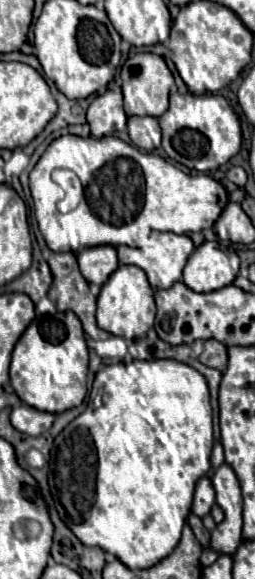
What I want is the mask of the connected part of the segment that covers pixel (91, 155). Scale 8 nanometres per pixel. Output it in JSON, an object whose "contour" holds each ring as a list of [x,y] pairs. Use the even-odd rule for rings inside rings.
{"contour":[[[63,135],[55,139],[47,151],[41,155],[35,169],[29,173],[29,187],[35,203],[35,217],[39,223],[39,231],[47,243],[47,247],[55,253],[79,253],[85,247],[97,245],[129,245],[129,247],[145,247],[149,243],[151,231],[171,231],[171,233],[197,233],[203,229],[213,227],[221,211],[229,201],[229,193],[225,187],[209,175],[187,175],[169,161],[159,155],[141,153],[137,147],[121,141],[119,137],[77,137],[77,135]],[[53,169],[71,169],[83,183],[85,201],[77,205],[77,209],[61,215],[57,211],[55,197],[55,183],[51,181]]]}

